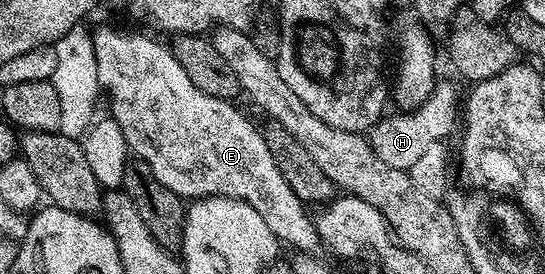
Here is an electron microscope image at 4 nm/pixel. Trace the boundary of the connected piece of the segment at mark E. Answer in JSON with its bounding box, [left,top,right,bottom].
[91,26,320,254]

